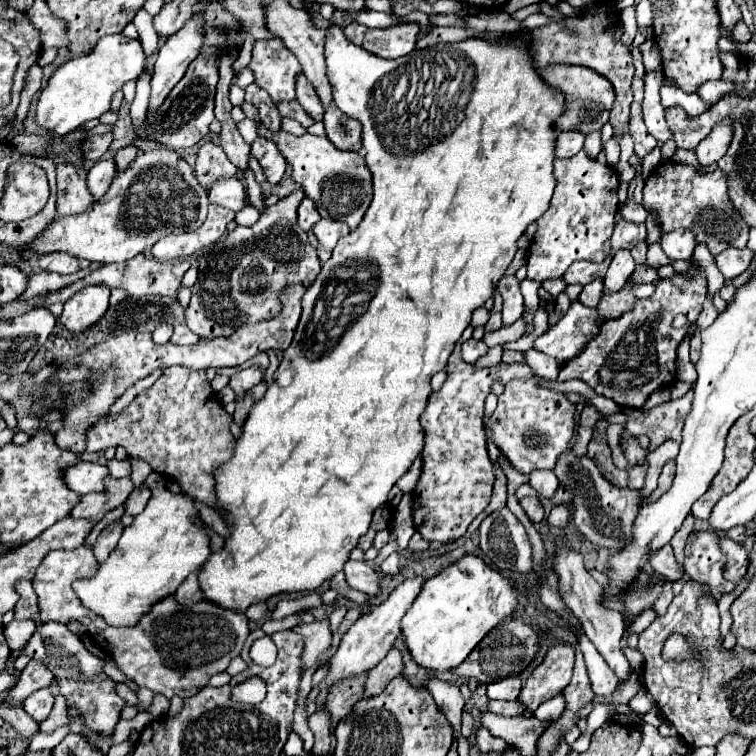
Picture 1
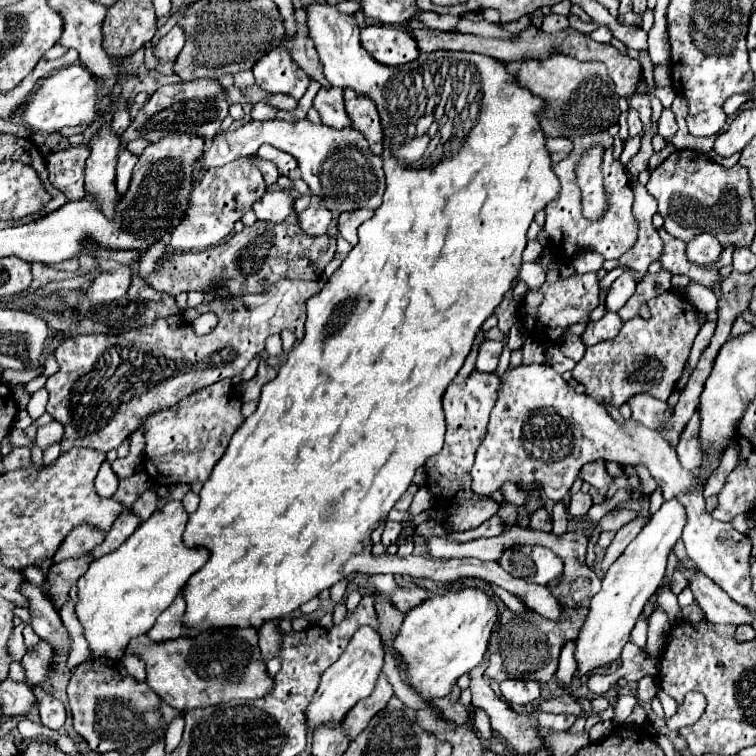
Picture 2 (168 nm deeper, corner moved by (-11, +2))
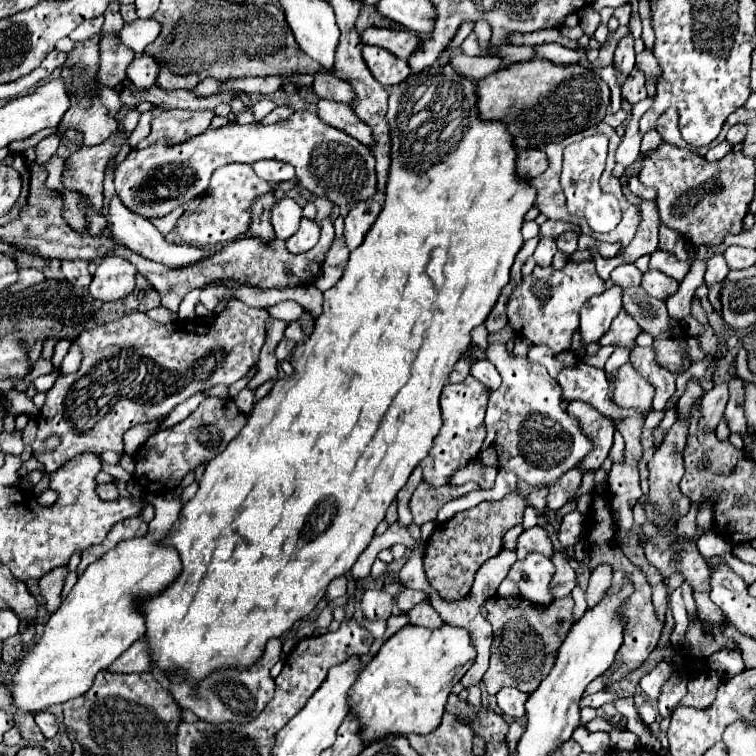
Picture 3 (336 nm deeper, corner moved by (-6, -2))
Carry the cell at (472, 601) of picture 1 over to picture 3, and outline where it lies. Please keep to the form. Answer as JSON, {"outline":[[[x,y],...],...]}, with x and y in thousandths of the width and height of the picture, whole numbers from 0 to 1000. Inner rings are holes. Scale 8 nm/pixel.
{"outline":[[[591,823],[575,833],[538,825],[522,836],[462,913],[464,942],[472,944],[480,960],[480,981],[512,971],[541,974],[544,968],[565,971],[575,966],[589,942],[591,921],[628,878],[628,868],[620,836]]]}

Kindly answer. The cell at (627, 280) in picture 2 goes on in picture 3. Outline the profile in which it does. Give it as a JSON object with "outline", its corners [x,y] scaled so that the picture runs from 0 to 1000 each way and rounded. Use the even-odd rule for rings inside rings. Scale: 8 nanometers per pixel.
{"outline":[[[808,378],[792,392],[784,392],[769,407],[769,450],[771,455],[790,452],[795,442],[808,431],[808,423],[824,410],[824,381]]]}

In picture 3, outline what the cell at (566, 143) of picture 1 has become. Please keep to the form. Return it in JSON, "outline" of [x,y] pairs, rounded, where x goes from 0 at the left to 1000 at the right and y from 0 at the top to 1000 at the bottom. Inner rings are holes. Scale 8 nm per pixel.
{"outline":[[[697,196],[697,198],[687,198],[687,230],[697,230],[700,235],[708,235],[713,230],[718,230],[724,225],[724,204],[713,196]]]}

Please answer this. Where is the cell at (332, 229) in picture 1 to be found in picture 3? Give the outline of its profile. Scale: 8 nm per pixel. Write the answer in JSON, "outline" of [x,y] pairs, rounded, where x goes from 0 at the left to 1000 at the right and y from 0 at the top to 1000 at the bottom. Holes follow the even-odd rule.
{"outline":[[[496,265],[475,267],[462,278],[462,283],[456,286],[456,323],[462,331],[470,331],[480,320],[483,307],[491,302],[501,280],[504,270],[499,270]]]}

